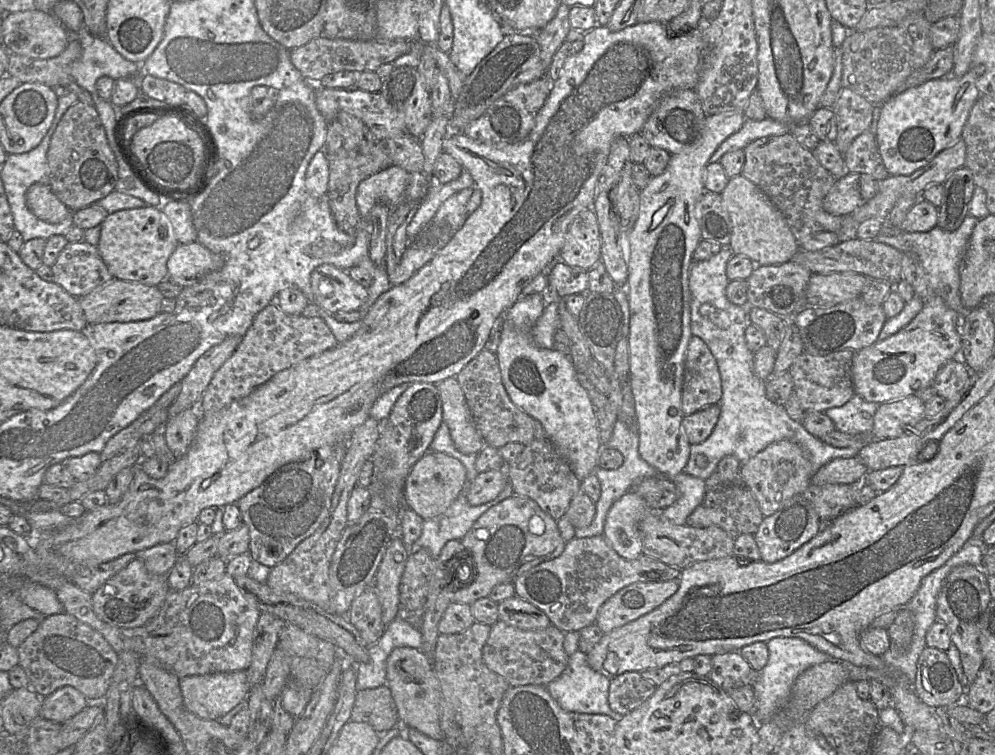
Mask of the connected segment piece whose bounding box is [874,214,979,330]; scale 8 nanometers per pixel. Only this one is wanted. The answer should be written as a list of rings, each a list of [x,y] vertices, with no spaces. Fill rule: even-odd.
[[[968,214],[964,218],[959,228],[954,231],[946,231],[938,226],[935,226],[933,229],[927,232],[904,232],[901,231],[899,228],[885,228],[884,223],[883,230],[874,239],[879,243],[884,243],[892,247],[895,247],[901,252],[913,252],[919,257],[920,261],[922,262],[923,268],[926,272],[928,284],[932,292],[935,295],[941,297],[949,308],[951,308],[952,310],[956,311],[959,314],[958,330],[962,329],[965,317],[967,315],[967,309],[964,307],[962,303],[960,294],[959,269],[968,241],[978,221],[979,219]]]

